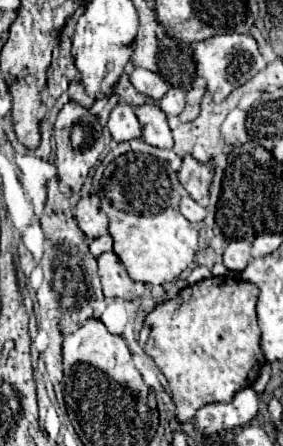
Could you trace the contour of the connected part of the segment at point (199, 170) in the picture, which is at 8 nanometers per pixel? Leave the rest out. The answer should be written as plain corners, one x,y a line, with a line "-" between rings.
186,155
182,169
178,173
178,179
180,179
182,187
190,193
190,197
194,201
200,201
202,197
208,195
212,175
214,175
214,167
210,163
204,165
204,163
196,161
192,155

